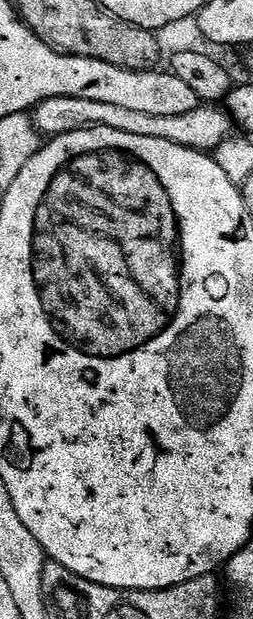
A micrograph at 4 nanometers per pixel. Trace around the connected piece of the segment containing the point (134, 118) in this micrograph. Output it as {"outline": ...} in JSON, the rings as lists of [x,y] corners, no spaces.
{"outline":[[[51,97],[33,108],[31,118],[41,137],[66,135],[92,127],[119,129],[119,133],[135,133],[135,137],[159,137],[159,141],[171,141],[171,145],[183,145],[192,151],[216,152],[223,140],[230,138],[235,124],[217,105],[198,105],[191,113],[180,117],[155,117],[151,113],[139,113],[120,105],[107,105],[103,101],[91,101],[83,97]]]}

